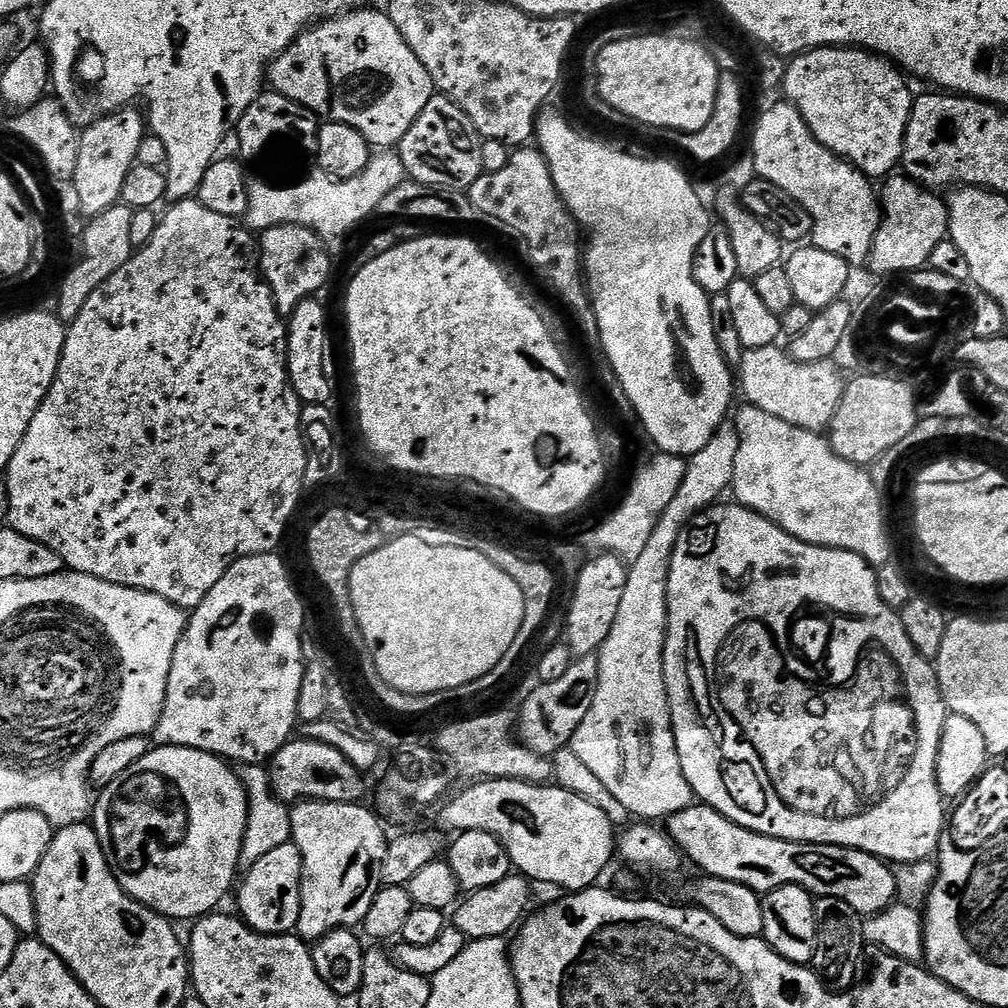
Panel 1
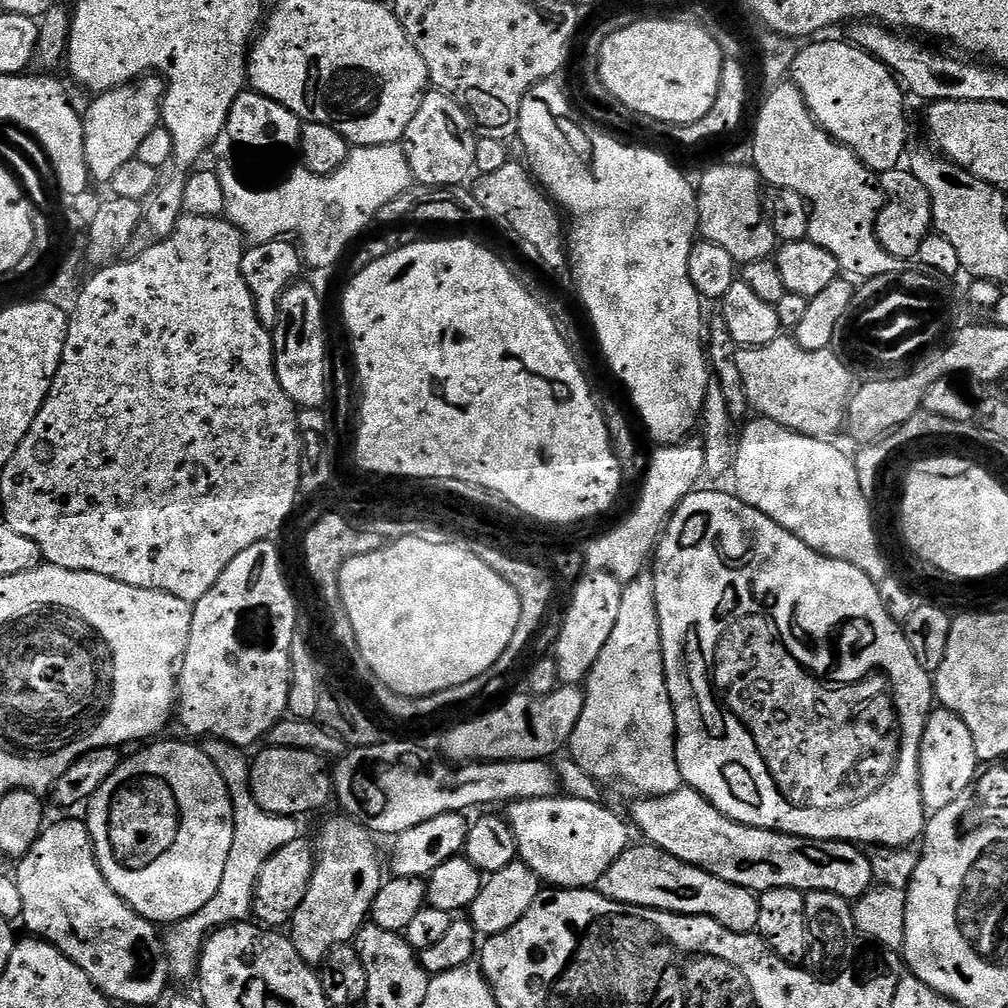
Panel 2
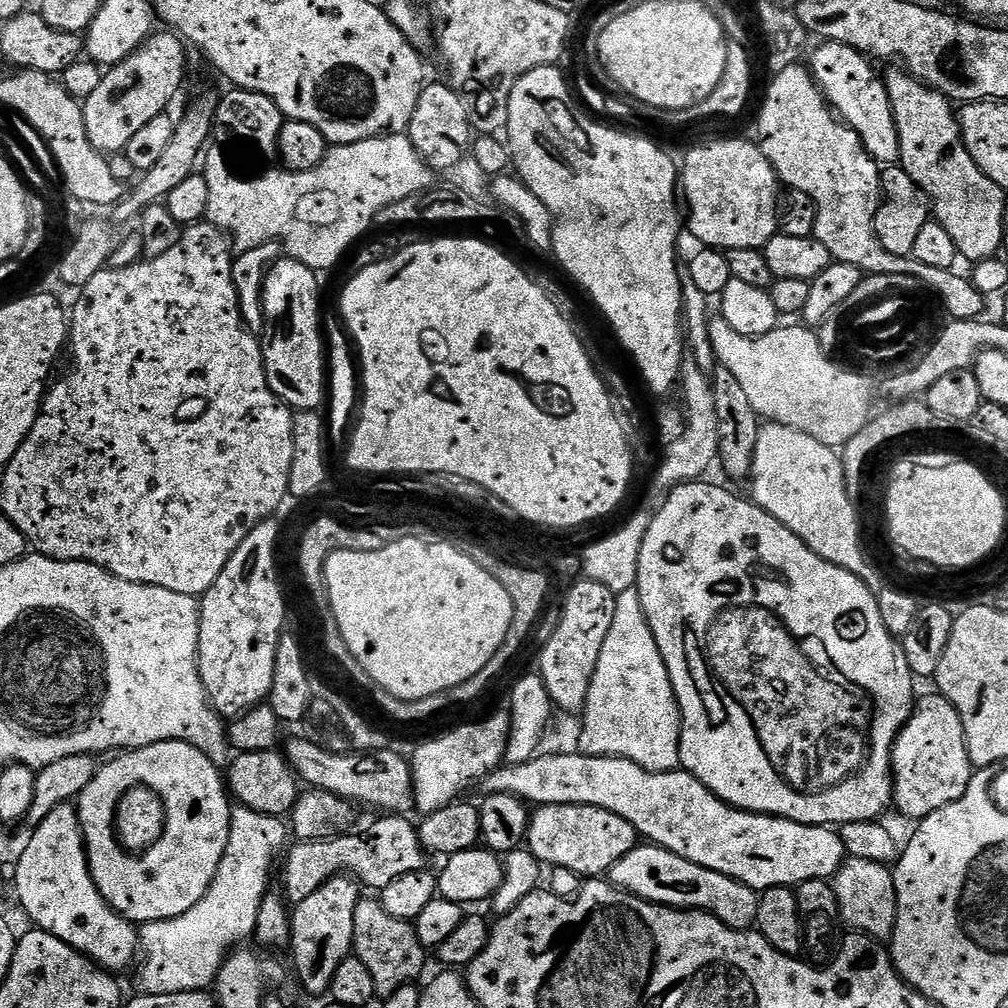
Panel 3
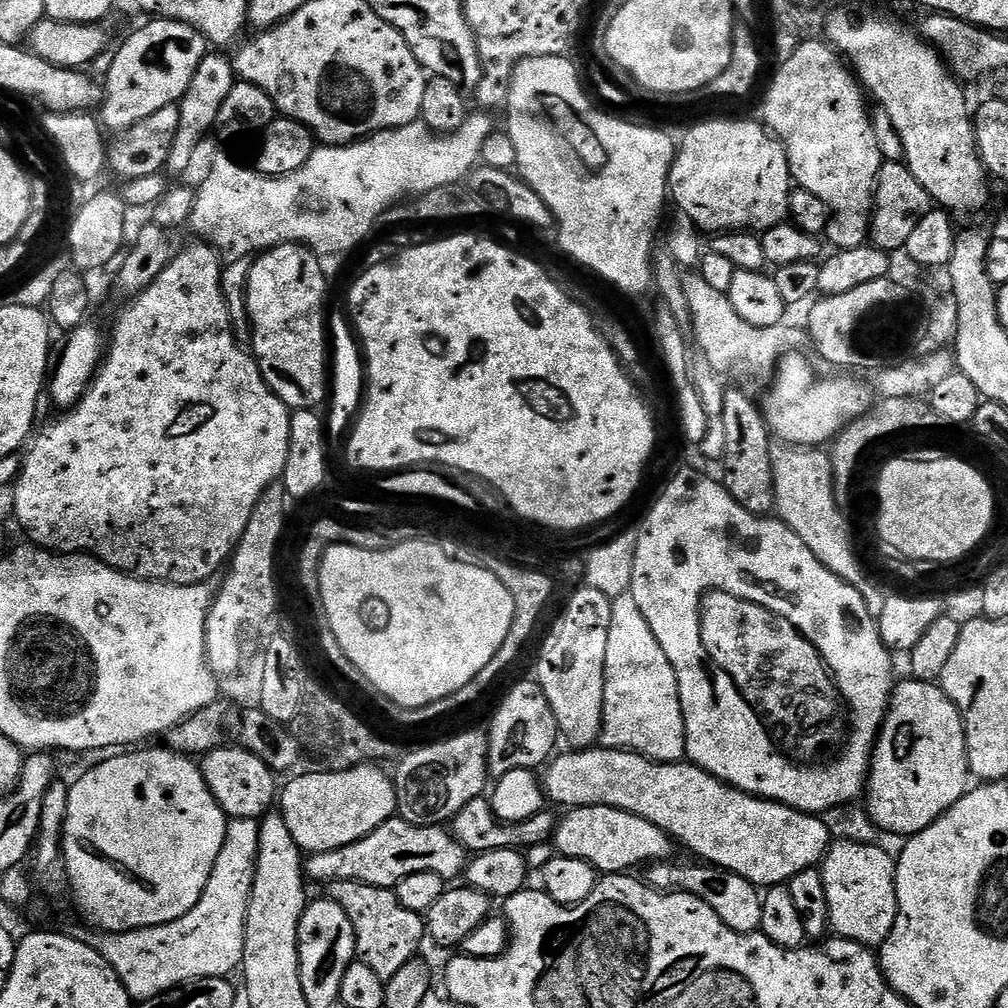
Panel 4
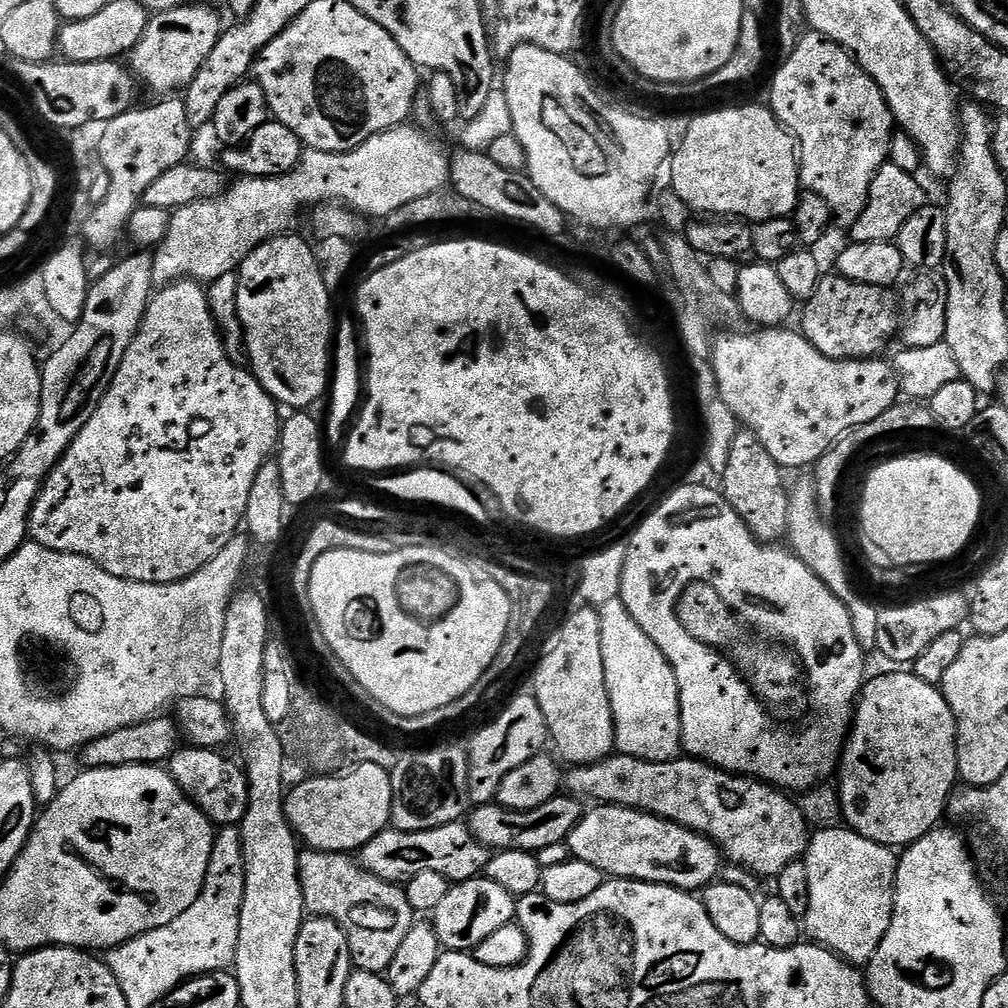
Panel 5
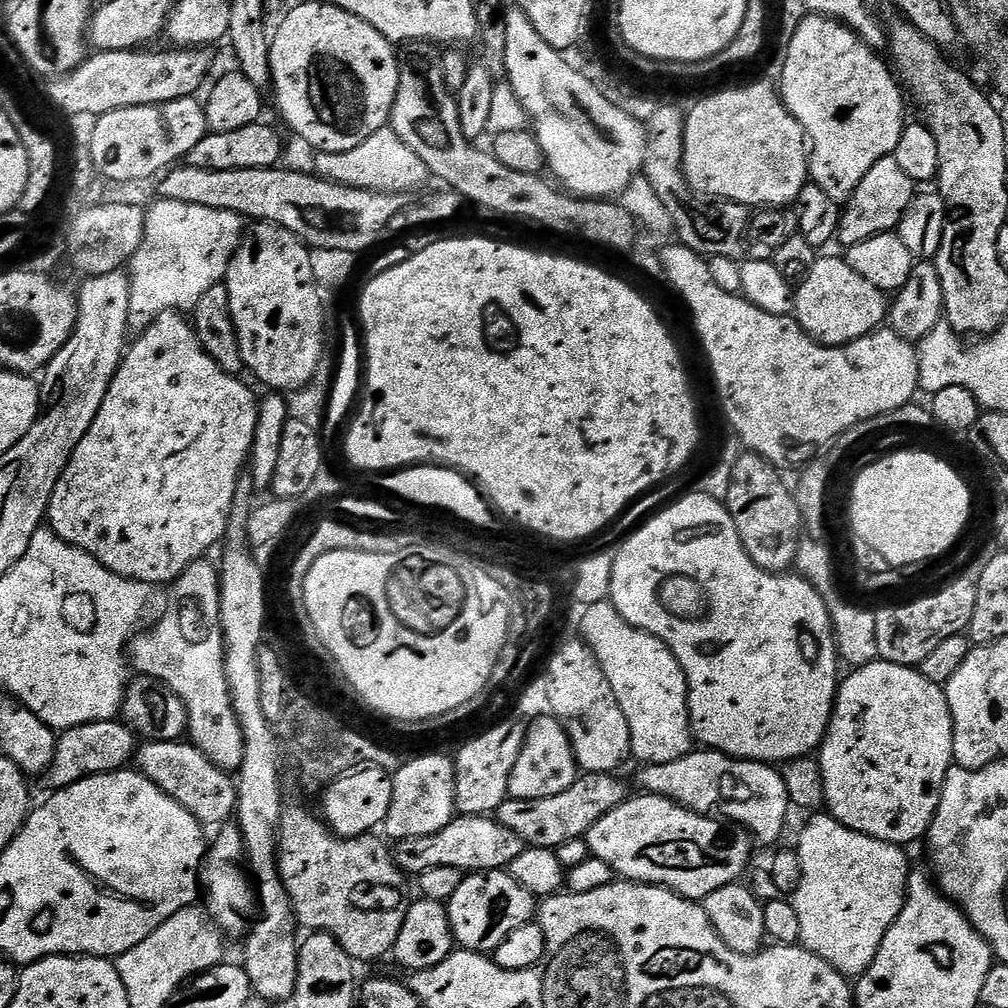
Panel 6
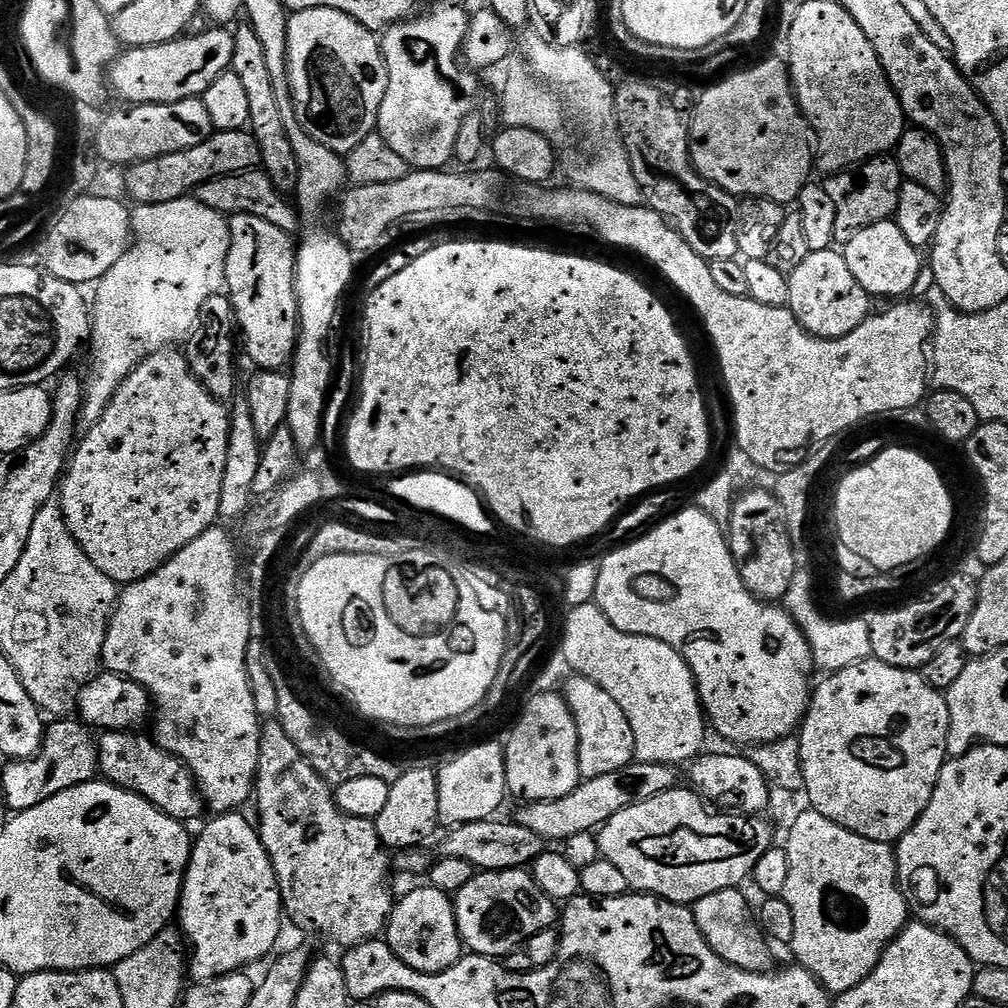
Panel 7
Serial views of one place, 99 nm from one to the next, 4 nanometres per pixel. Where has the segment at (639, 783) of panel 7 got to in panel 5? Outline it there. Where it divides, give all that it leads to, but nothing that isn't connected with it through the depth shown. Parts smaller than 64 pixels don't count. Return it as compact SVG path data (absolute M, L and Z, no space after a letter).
M561 794L534 806L534 810L510 810L495 802L477 804L467 813L468 829L490 850L522 850L523 852L541 852L546 846L558 846L567 841L569 834L578 826L584 816L585 805L571 794Z

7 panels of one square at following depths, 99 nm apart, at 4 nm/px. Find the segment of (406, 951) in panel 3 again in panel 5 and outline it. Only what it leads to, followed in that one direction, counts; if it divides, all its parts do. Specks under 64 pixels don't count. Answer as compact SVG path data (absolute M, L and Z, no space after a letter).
M305 851L300 857L300 881L305 909L312 916L338 921L348 933L351 963L362 972L387 973L398 946L402 946L414 923L404 888L387 884L365 870L359 859L343 852Z

